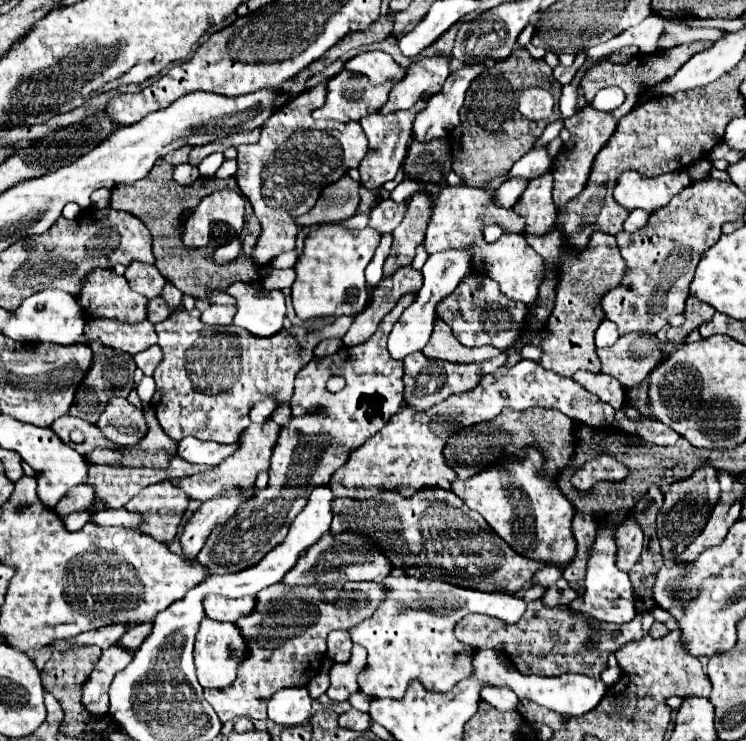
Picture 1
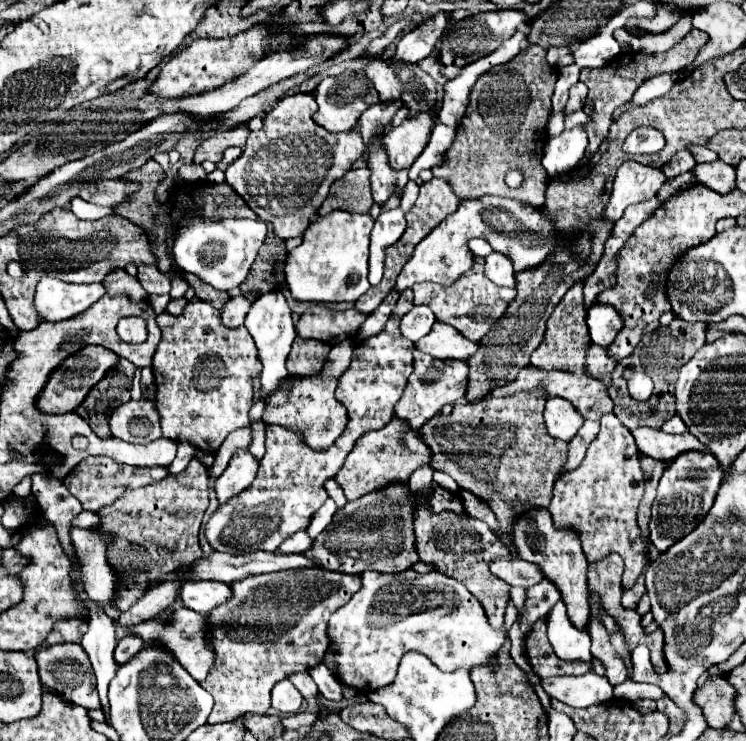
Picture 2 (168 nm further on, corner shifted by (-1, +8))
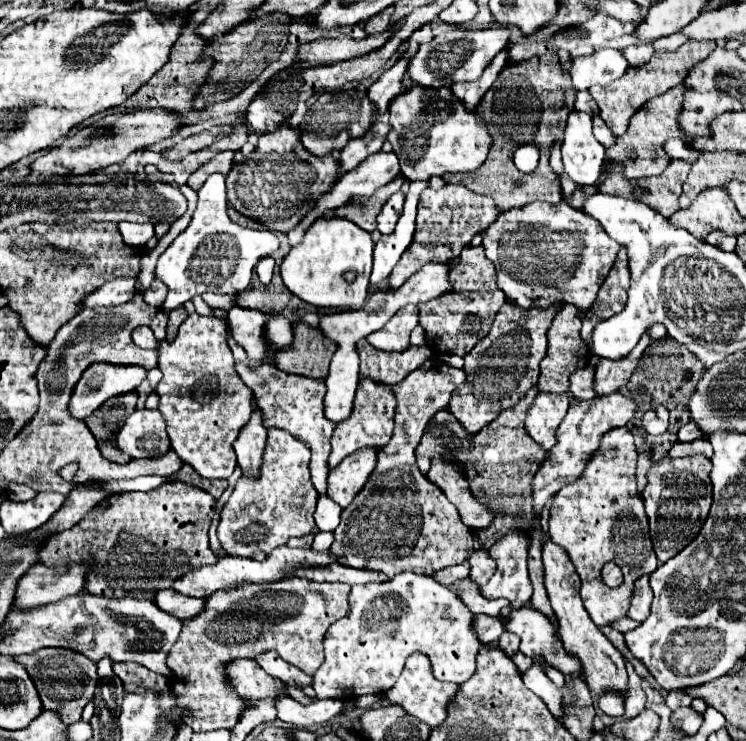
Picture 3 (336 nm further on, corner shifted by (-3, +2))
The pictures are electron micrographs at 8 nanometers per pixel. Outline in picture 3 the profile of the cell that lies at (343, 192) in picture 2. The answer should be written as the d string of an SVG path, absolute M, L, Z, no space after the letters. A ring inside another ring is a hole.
M398 176L394 178L394 182L390 182L388 186L382 186L378 188L370 198L360 198L360 200L354 200L350 202L348 206L342 206L338 210L334 210L334 214L338 218L346 218L354 224L358 224L362 230L368 230L368 232L374 232L376 230L376 216L378 212L382 210L382 206L386 204L386 200L398 192L402 188L402 184L406 182L404 176Z

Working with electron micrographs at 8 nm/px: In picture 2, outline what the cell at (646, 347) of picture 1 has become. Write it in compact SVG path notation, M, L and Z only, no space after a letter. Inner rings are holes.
M592 344L588 350L588 358L586 358L586 366L588 366L588 374L594 378L602 378L604 374L610 374L616 368L616 360L612 360L608 356L608 350L604 346Z

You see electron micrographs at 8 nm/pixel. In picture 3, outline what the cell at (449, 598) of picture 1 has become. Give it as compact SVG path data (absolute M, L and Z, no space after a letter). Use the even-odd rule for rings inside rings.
M402 572L396 578L402 578L404 584L400 584L400 580L388 580L384 584L352 586L348 600L350 610L356 612L350 614L348 610L344 618L328 628L324 638L326 660L312 680L318 700L354 700L358 696L390 690L390 686L398 680L406 658L414 652L422 652L430 658L434 678L442 682L464 684L474 674L478 656L478 638L472 628L474 614L450 588L438 584L430 576ZM380 588L398 588L398 618L384 622L376 622L372 618L370 606L376 604L376 598L380 598Z

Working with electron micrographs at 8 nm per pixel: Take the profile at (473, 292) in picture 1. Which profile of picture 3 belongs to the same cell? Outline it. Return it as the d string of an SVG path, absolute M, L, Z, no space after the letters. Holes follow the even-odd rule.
M478 288L478 292L462 292L462 294L448 294L442 300L442 306L436 312L420 310L420 326L426 334L426 344L430 344L440 354L458 354L464 356L470 352L470 346L480 342L492 326L492 320L500 306L504 304L504 294L498 288Z

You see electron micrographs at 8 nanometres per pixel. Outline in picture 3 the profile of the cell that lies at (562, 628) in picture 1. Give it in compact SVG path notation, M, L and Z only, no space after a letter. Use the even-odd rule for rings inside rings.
M642 576L638 578L638 582L634 582L634 594L632 594L632 606L628 610L628 618L644 622L650 614L650 602L652 602L652 590L650 590L650 576Z

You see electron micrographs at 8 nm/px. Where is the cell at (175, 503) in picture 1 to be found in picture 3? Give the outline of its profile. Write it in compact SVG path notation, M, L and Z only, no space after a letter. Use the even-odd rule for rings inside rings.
M170 482L150 492L124 492L124 494L114 494L106 500L110 502L98 504L86 518L82 518L82 522L78 522L70 530L54 534L38 550L38 560L42 560L46 566L66 568L70 562L82 562L86 558L94 558L94 572L86 576L86 590L90 594L108 598L130 596L140 600L142 598L150 600L156 596L158 590L172 586L172 582L182 574L198 566L216 562L216 556L208 544L208 528L214 516L216 500L210 498L208 492L184 482Z

